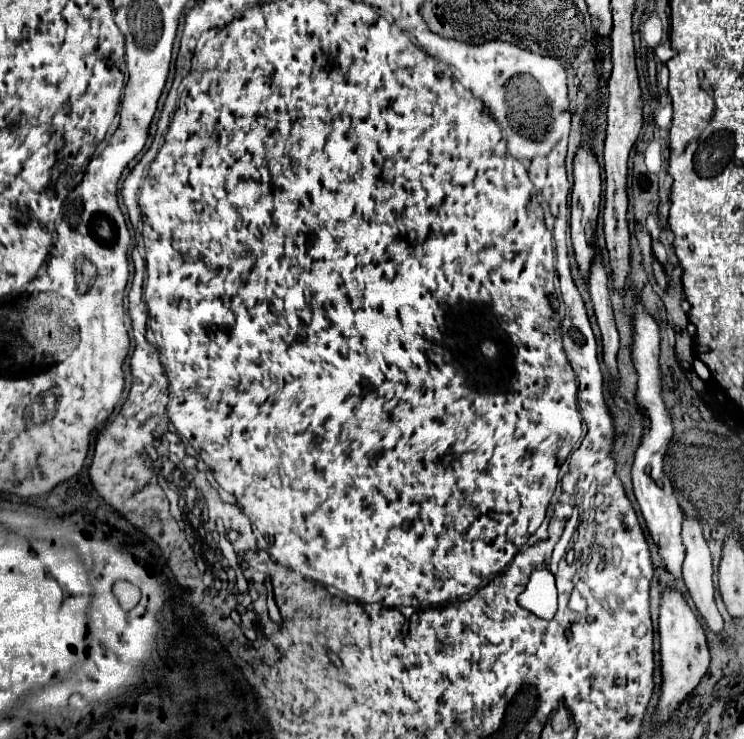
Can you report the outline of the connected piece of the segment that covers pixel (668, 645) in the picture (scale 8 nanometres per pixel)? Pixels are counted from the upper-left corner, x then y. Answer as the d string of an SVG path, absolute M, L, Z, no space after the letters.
M663 589L661 593L661 613L659 613L659 637L661 637L661 667L663 667L663 687L657 707L657 719L669 719L671 711L681 705L685 695L697 687L701 677L709 667L709 647L703 623L689 607L685 595L679 589Z

